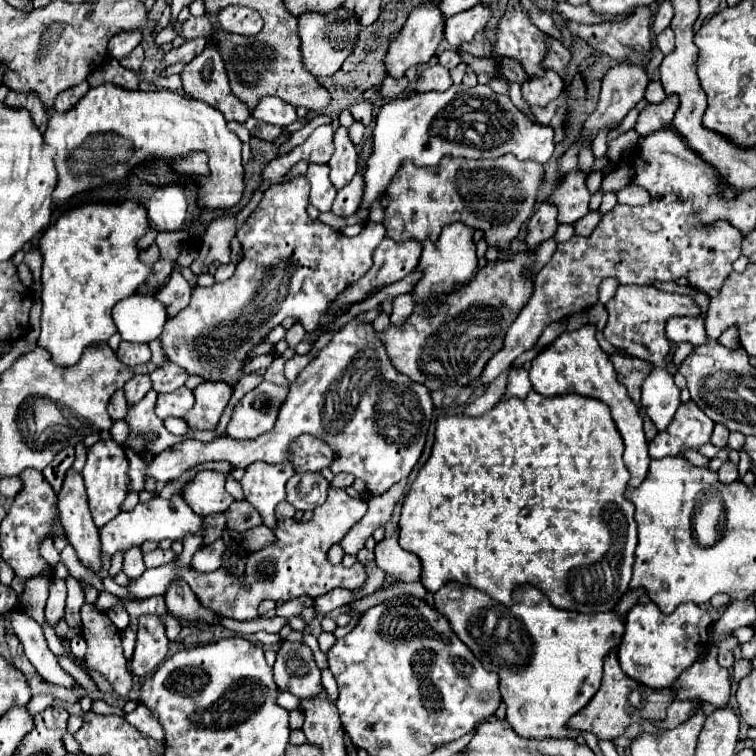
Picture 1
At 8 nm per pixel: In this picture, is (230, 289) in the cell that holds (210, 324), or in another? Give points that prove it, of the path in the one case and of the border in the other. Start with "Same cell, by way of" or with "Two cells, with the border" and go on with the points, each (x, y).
Same cell, by way of (223, 308)

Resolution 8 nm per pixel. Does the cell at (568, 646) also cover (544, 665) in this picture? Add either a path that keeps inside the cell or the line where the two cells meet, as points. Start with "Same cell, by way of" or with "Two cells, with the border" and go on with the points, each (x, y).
Same cell, by way of (554, 650)

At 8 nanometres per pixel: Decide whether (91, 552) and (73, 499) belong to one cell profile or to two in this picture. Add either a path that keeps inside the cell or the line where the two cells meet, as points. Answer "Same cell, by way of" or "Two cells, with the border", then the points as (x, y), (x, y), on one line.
Same cell, by way of (80, 545), (77, 516)

